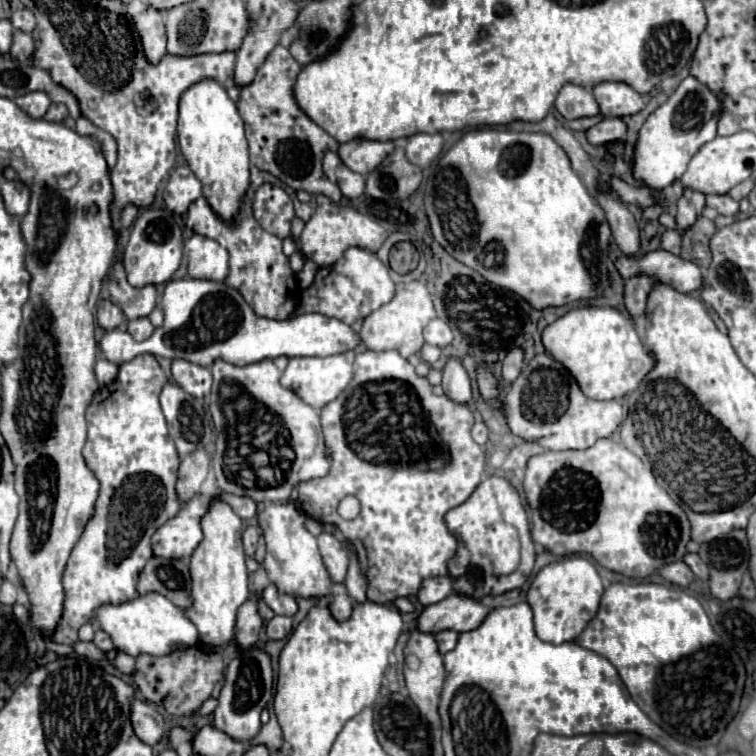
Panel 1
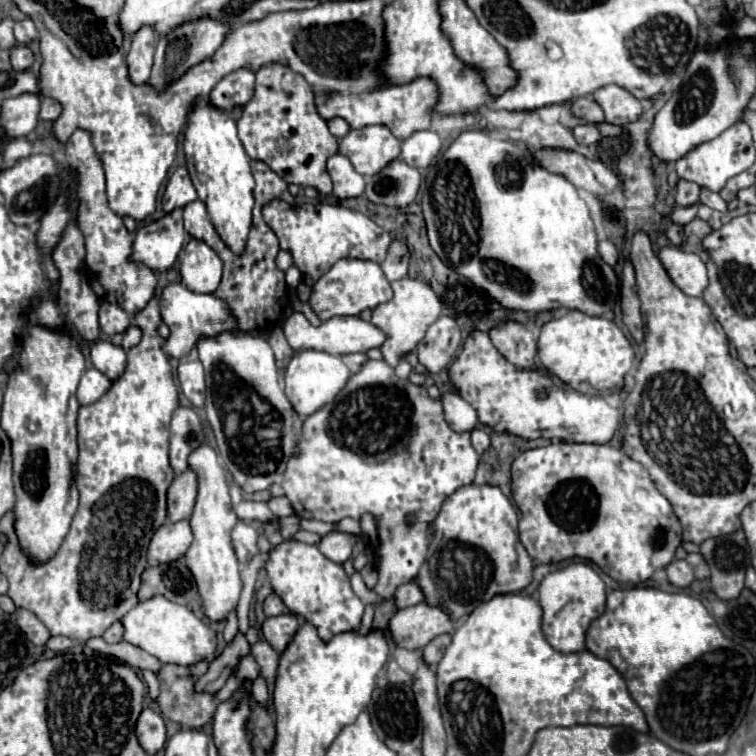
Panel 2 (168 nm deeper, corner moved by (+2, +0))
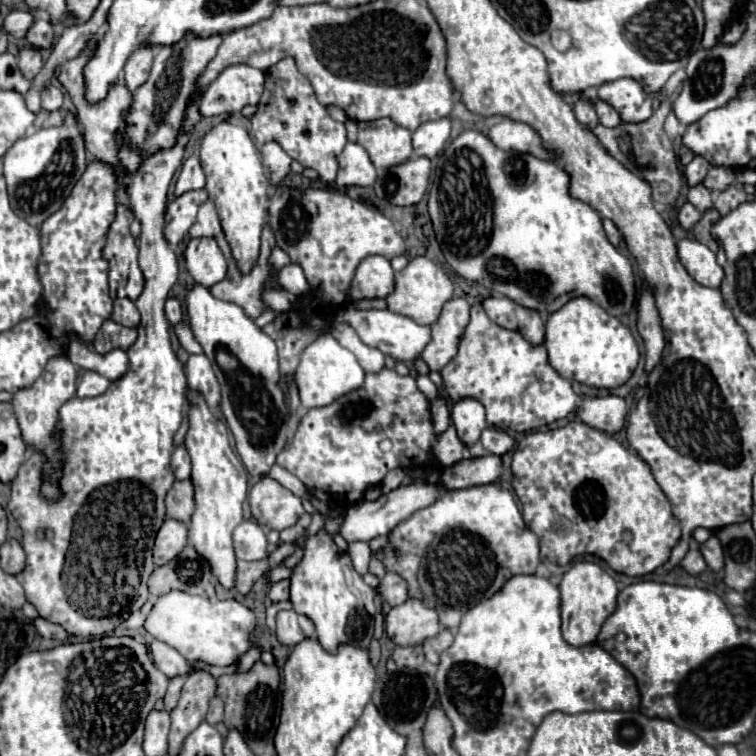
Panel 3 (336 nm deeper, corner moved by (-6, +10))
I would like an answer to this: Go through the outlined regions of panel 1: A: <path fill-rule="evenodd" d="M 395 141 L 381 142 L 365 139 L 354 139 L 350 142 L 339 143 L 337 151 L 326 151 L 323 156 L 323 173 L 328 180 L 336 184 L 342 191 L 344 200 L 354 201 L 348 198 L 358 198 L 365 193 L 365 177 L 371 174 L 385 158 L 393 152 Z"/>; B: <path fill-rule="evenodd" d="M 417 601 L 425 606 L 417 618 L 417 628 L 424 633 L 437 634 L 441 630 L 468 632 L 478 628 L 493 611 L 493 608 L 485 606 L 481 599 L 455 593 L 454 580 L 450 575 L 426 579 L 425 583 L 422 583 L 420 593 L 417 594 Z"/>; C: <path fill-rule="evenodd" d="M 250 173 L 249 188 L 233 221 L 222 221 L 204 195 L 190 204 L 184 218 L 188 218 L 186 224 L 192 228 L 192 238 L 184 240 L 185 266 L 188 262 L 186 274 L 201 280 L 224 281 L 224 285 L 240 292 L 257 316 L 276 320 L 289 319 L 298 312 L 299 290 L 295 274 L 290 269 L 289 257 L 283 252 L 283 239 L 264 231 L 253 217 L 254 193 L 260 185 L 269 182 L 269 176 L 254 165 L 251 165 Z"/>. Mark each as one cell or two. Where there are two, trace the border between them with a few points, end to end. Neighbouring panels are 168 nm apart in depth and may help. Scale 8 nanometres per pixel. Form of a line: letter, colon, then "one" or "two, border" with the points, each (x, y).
A: two, border (337, 151), (338, 157), (347, 167), (365, 176)
B: two, border (454, 593), (439, 600), (425, 606)
C: two, border (192, 233), (200, 233), (215, 239), (225, 249), (228, 255), (228, 272), (224, 280)

